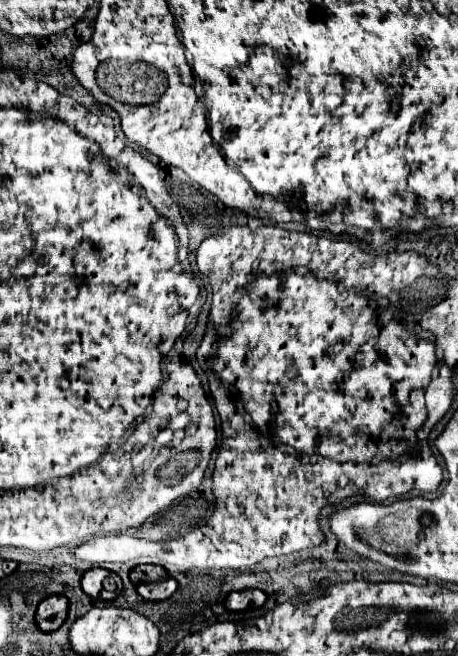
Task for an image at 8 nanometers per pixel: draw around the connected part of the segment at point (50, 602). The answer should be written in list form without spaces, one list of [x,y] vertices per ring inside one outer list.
[[[48,596],[36,610],[36,624],[42,632],[58,630],[68,614],[68,600],[64,596]]]

